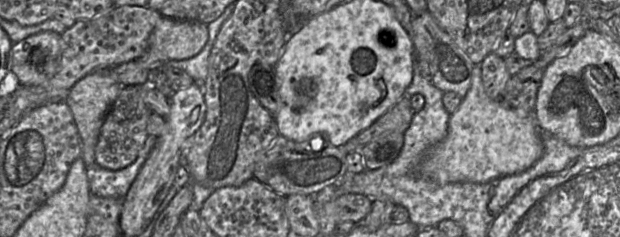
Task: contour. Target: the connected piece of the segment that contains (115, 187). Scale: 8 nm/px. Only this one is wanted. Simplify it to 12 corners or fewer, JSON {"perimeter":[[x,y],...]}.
{"perimeter":[[149,135],[136,160],[120,170],[94,164],[91,194],[124,199],[158,137]]}

